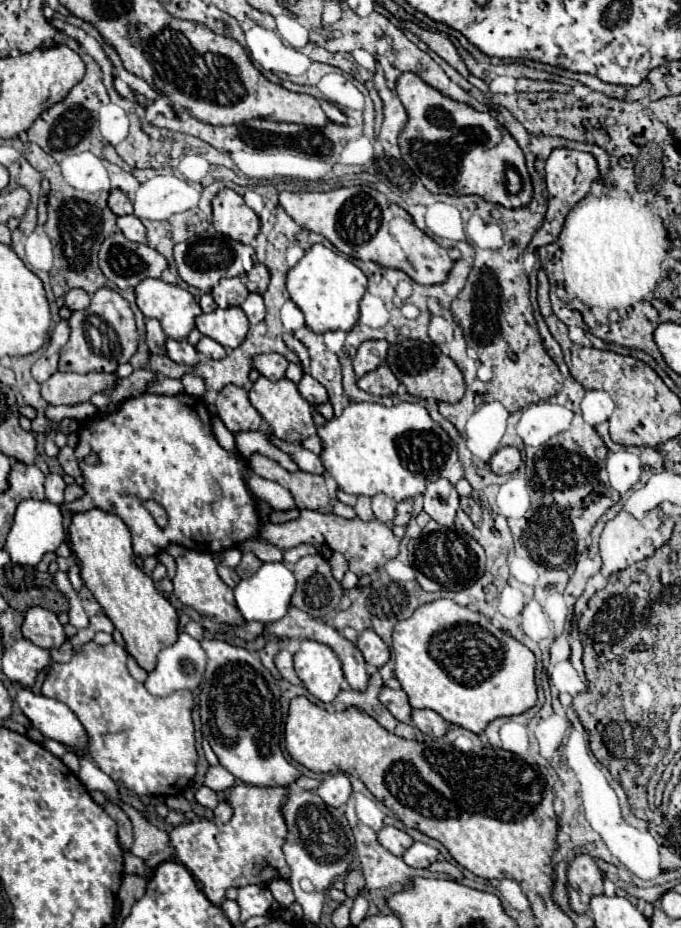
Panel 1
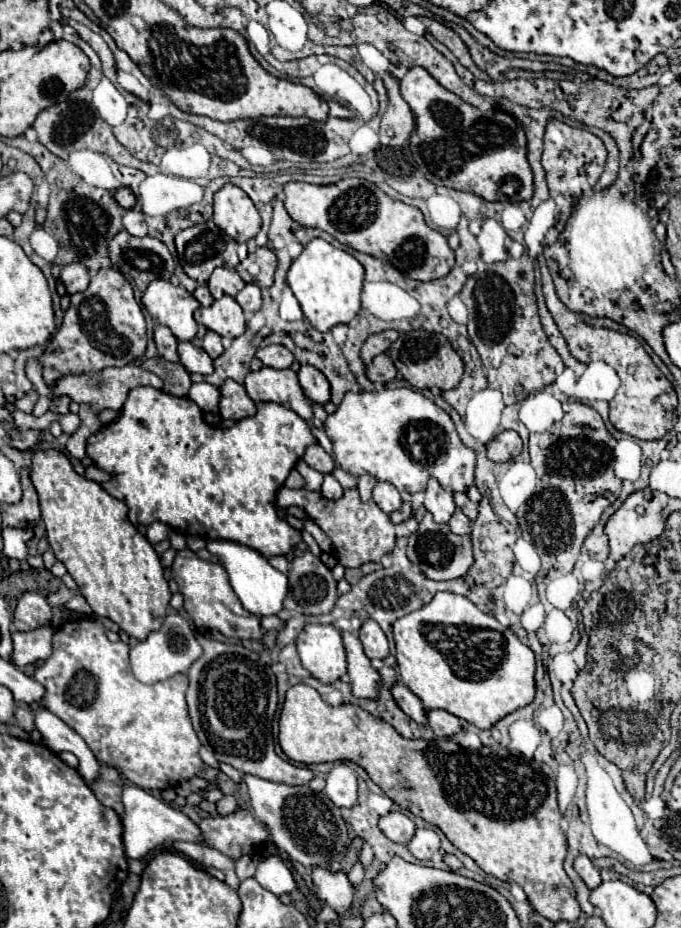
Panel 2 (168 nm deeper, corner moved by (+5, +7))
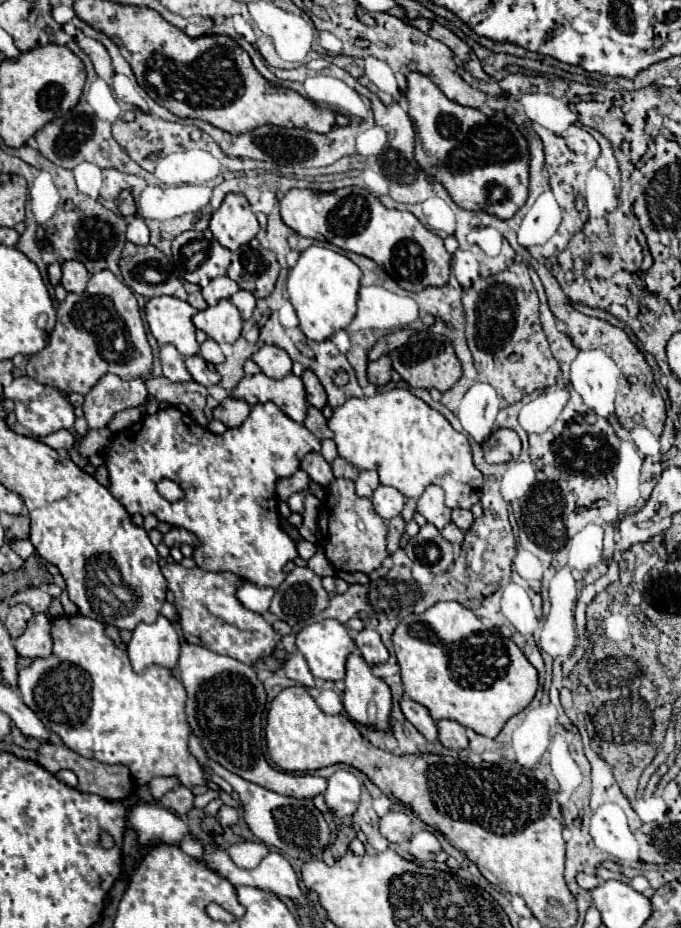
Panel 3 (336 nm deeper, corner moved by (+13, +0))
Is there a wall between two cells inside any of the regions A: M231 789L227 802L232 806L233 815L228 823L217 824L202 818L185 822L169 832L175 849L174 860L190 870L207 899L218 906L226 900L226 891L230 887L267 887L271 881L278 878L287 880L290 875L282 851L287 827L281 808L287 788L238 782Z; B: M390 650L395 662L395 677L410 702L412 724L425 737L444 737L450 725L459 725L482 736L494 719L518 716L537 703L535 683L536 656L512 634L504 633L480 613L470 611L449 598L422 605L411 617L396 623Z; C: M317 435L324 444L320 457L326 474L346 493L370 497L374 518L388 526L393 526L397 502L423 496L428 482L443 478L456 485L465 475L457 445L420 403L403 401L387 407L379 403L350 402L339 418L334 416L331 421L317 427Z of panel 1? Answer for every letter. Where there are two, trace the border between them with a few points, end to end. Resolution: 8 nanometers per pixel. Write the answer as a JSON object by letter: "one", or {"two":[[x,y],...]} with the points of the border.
{"A":"one","B":{"two":[[413,709],[430,708],[437,712],[449,725]]},"C":{"two":[[370,497],[381,492],[397,501]]}}

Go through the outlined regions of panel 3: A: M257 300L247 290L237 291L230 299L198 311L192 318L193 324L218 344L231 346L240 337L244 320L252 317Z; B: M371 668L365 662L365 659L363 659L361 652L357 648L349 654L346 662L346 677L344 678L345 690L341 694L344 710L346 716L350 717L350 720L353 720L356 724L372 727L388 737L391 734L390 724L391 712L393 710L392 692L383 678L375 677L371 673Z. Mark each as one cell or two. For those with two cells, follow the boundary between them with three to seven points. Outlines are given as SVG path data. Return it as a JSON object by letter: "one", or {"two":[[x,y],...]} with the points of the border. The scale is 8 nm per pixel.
{"A":{"two":[[227,300],[238,310],[243,320]]},"B":"one"}

